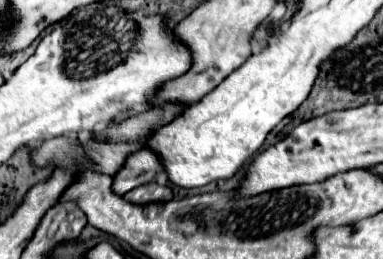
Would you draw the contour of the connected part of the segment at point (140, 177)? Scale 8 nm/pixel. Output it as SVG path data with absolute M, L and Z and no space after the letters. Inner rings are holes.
M142 148L126 160L118 174L114 174L114 192L118 192L118 196L124 196L132 188L148 184L160 172L162 164L156 158L156 154L150 152L148 148Z

